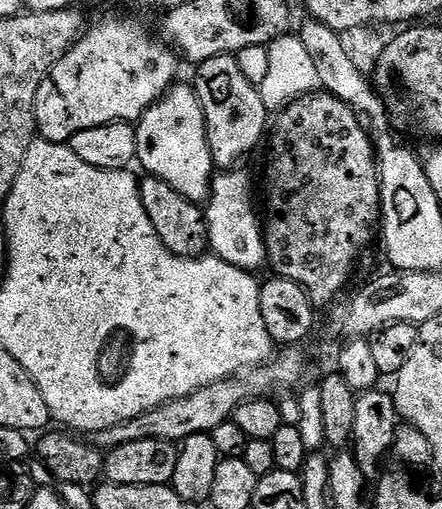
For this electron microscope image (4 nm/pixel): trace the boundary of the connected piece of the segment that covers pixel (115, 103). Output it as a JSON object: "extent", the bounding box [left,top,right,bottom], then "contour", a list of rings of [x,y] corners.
{"extent":[36,18,177,144],"contour":[[[108,18],[93,30],[92,27],[85,29],[80,39],[56,61],[38,88],[36,129],[39,137],[48,142],[67,144],[78,132],[86,132],[86,128],[98,128],[111,122],[139,122],[140,117],[177,81],[177,55],[165,48],[159,37],[156,38],[148,38],[147,28],[136,18],[124,18],[121,22]]]}

